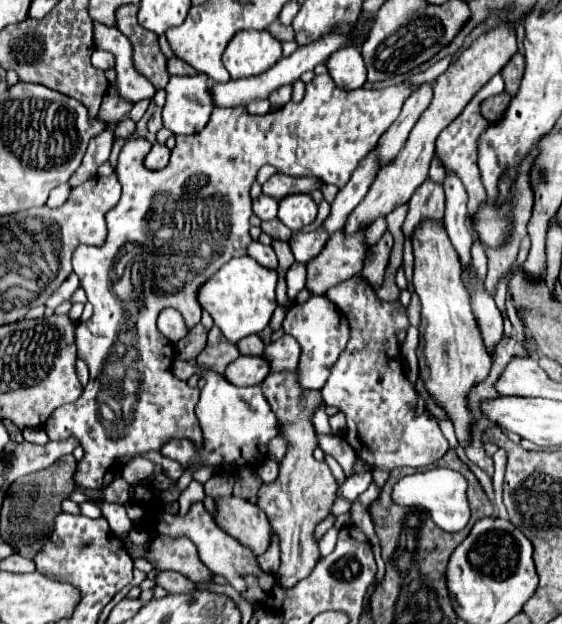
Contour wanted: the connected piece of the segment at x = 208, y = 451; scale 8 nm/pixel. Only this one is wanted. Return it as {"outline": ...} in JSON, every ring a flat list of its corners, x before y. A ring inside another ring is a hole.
{"outline":[[190,359,188,363,207,381,205,387,201,389,201,397,195,407,203,431,203,447,197,447,189,439,169,439,165,447,161,447,161,455,177,461,183,469,199,465,199,467,213,467,213,469,231,467,233,471,237,471,261,463,267,455,269,439,277,437,281,431,277,429,279,427,277,417,271,411,261,387,259,385,235,387,219,373,213,371,201,373,196,359]]}

